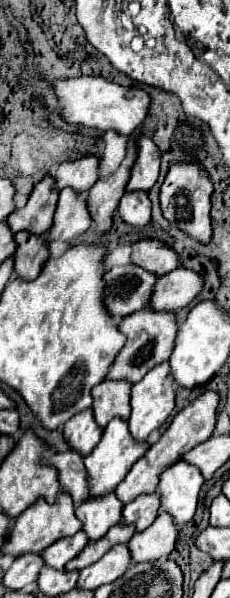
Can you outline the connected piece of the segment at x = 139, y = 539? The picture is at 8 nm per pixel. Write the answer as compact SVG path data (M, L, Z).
M161 512L157 520L143 532L137 532L131 540L131 556L133 562L151 562L161 556L169 556L179 538L179 526L167 512Z

